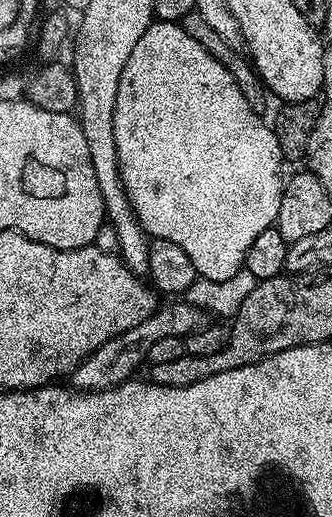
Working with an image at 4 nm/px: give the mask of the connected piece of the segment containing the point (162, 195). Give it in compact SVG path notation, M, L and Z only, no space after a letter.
M151 22L148 32L144 32L136 48L132 48L128 64L124 64L124 72L120 76L120 92L116 92L116 152L126 191L142 227L151 239L172 240L172 244L184 248L184 253L188 255L188 260L192 260L199 278L222 281L235 276L244 269L248 248L252 248L256 236L277 223L284 185L284 159L273 129L254 113L244 92L240 92L232 72L228 72L228 68L224 68L224 64L220 64L220 60L213 58L203 46L196 44L196 40L192 40L192 36L188 36L186 29L177 22Z

